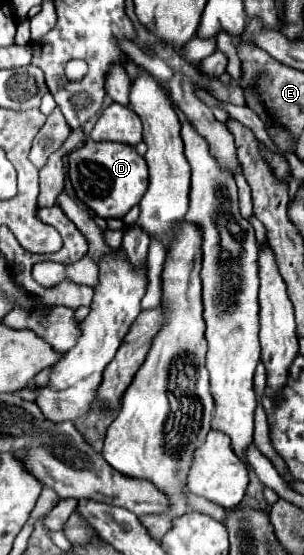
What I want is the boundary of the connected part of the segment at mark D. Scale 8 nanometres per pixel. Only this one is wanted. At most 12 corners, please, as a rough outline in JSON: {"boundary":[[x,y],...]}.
{"boundary":[[94,142],[68,154],[76,198],[124,218],[148,188],[136,148]]}

